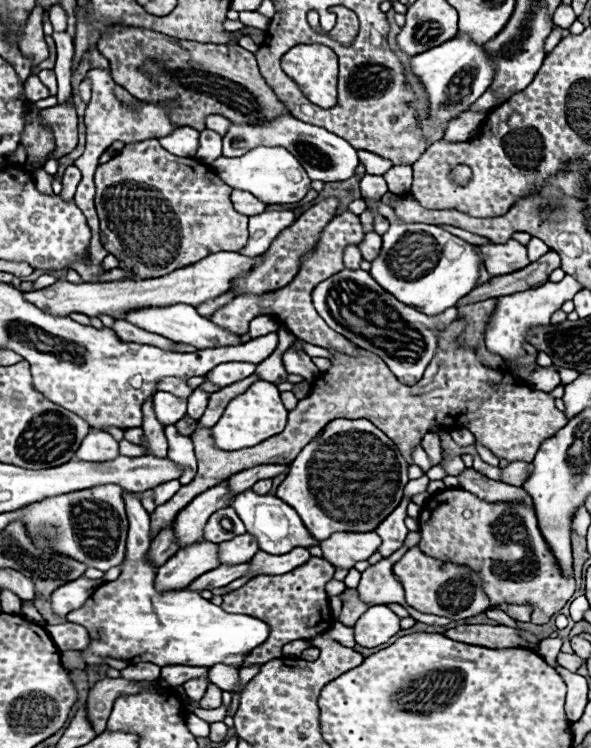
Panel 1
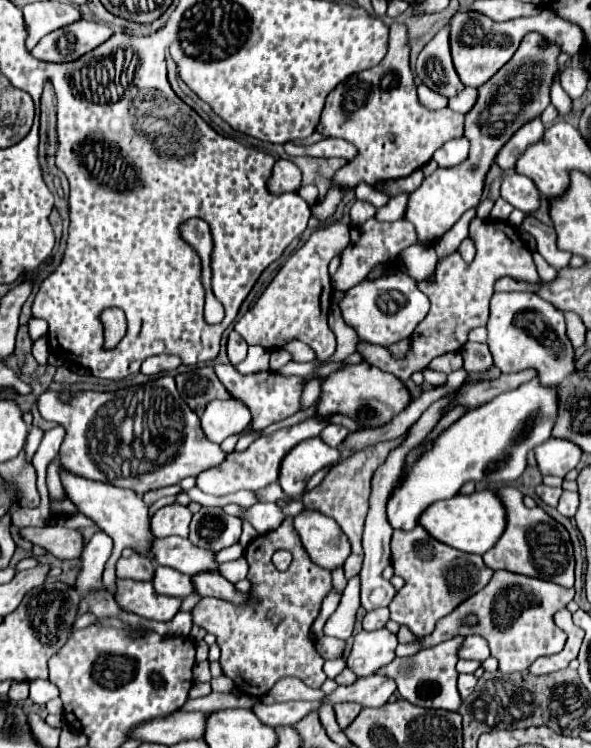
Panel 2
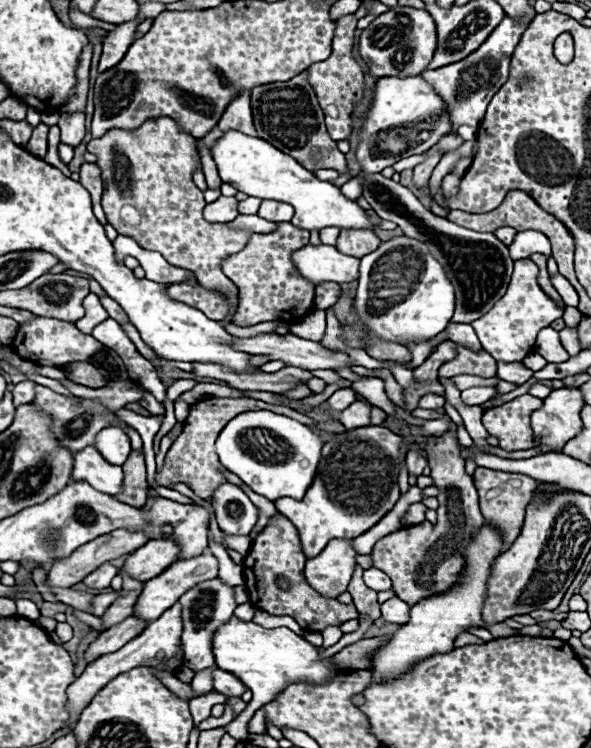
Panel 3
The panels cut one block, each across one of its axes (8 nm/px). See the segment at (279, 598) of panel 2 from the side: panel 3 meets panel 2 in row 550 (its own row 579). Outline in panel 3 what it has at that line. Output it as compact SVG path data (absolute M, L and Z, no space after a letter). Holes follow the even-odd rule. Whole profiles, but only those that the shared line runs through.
M274 516L270 524L254 538L248 556L244 558L244 580L248 588L248 598L254 608L260 608L268 614L288 614L302 628L310 632L322 632L326 626L342 624L358 618L354 604L342 604L334 598L324 598L304 578L304 562L306 556L300 546L300 536L294 524L284 516ZM276 576L286 576L290 580L290 590L282 592L276 588Z

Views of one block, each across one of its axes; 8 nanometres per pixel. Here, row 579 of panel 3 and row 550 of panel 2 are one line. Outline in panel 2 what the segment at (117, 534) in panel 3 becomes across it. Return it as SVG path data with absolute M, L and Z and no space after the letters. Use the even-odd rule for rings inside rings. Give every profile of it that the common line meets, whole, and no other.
M60 526L22 528L22 536L32 544L46 548L52 556L60 560L80 558L80 552L84 548L84 536L78 530L60 528Z

